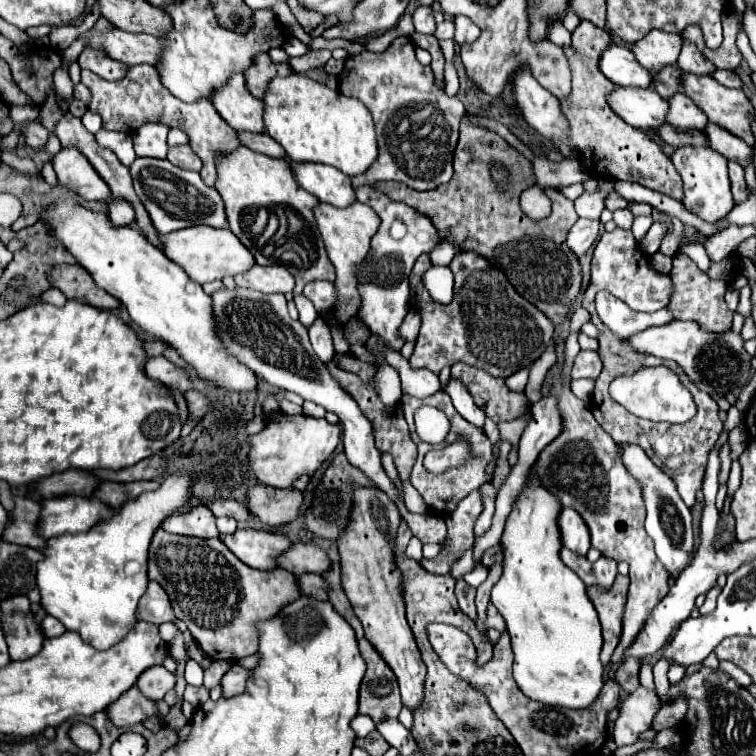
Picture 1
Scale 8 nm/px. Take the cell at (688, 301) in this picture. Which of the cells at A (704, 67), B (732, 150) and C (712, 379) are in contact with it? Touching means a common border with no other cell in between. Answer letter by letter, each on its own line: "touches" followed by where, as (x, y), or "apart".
A: apart
B: apart
C: touches (701, 325)

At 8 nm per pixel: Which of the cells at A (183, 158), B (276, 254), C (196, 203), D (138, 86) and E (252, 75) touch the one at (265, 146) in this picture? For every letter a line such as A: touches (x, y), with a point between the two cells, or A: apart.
A: apart
B: touches (261, 153)
C: apart
D: touches (239, 139)
E: apart

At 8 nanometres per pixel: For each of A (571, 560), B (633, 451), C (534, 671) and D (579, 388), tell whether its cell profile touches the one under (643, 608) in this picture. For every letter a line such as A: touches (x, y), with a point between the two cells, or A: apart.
A: touches (609, 558)
B: touches (644, 509)
C: touches (547, 488)
D: touches (577, 396)

